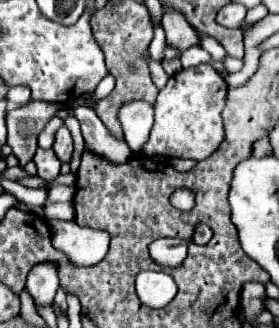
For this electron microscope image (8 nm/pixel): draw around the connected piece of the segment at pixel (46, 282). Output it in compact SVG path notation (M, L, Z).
M36 264L26 278L26 290L36 306L52 306L58 290L58 274L54 264Z

